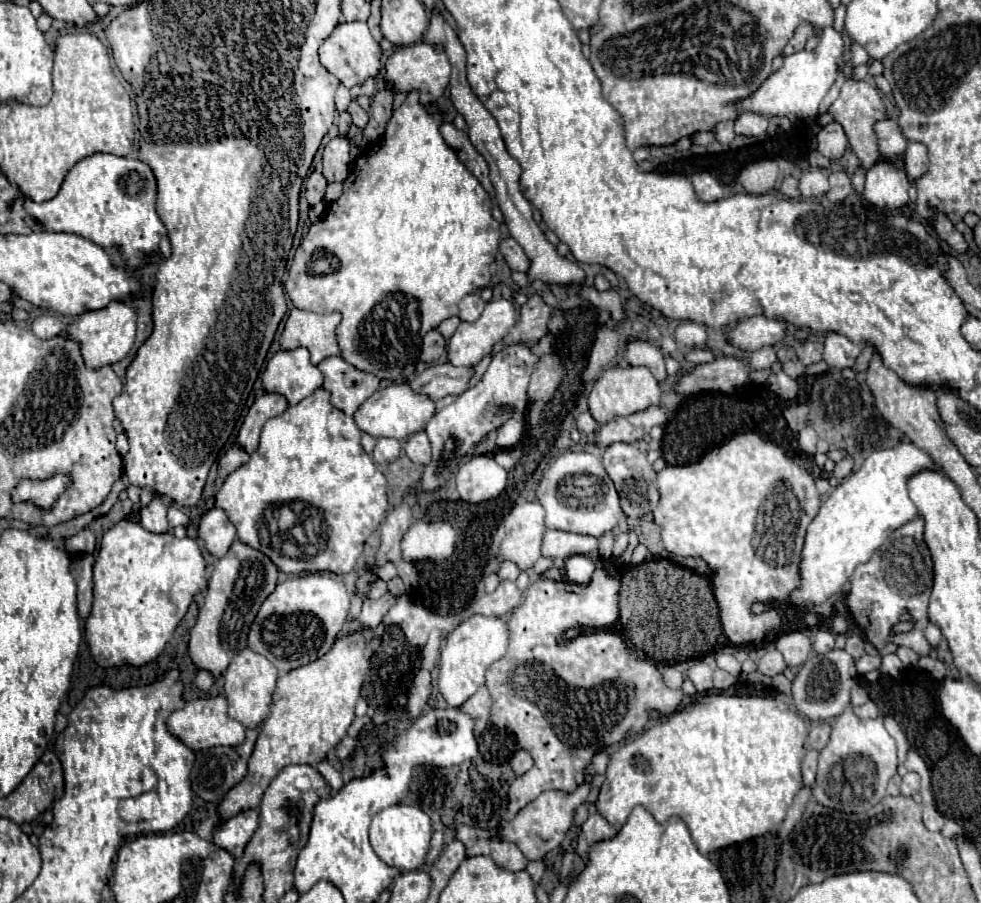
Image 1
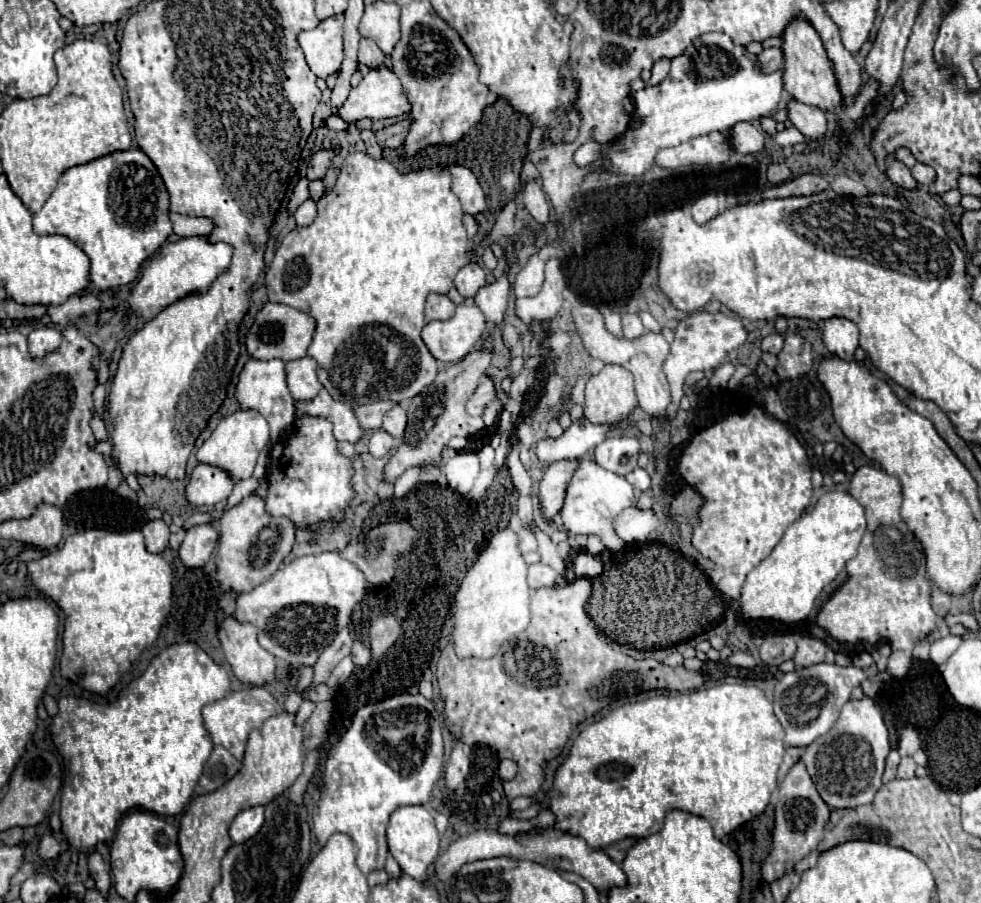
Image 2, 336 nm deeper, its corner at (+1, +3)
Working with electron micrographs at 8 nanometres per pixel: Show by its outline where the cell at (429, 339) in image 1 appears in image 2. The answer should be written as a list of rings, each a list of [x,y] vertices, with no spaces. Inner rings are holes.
[[[430,294],[426,298],[426,320],[448,320],[452,318],[456,304],[444,294]]]

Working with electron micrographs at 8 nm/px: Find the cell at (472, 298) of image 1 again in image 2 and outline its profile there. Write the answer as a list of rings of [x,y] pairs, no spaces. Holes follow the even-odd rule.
[[[470,262],[456,274],[454,286],[462,298],[472,298],[482,286],[486,286],[486,272],[480,268],[480,264]]]

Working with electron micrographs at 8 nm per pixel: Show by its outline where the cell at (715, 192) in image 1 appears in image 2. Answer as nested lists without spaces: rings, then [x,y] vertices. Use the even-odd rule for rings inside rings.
[[[704,194],[690,206],[690,214],[696,224],[706,224],[718,214],[718,198],[716,194]]]

